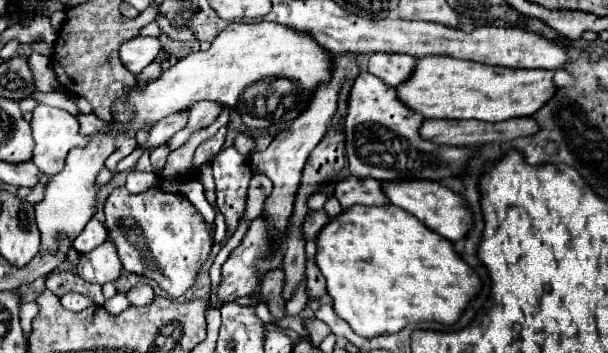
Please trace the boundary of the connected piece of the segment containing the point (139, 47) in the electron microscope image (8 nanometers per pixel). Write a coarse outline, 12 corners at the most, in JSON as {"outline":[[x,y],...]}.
{"outline":[[138,35],[120,45],[120,61],[138,75],[162,47]]}

